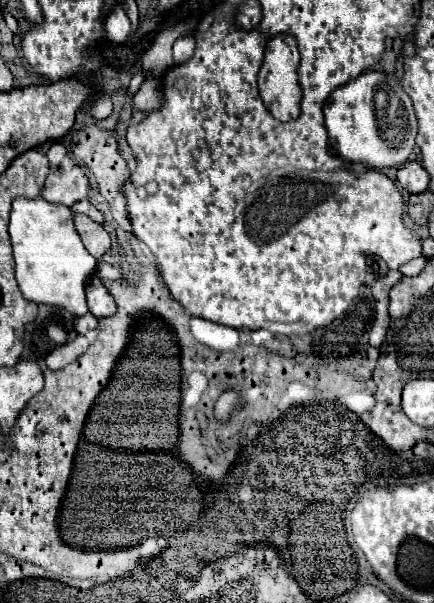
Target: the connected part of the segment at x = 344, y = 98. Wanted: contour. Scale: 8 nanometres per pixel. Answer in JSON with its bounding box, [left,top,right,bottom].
[324,70,416,168]

